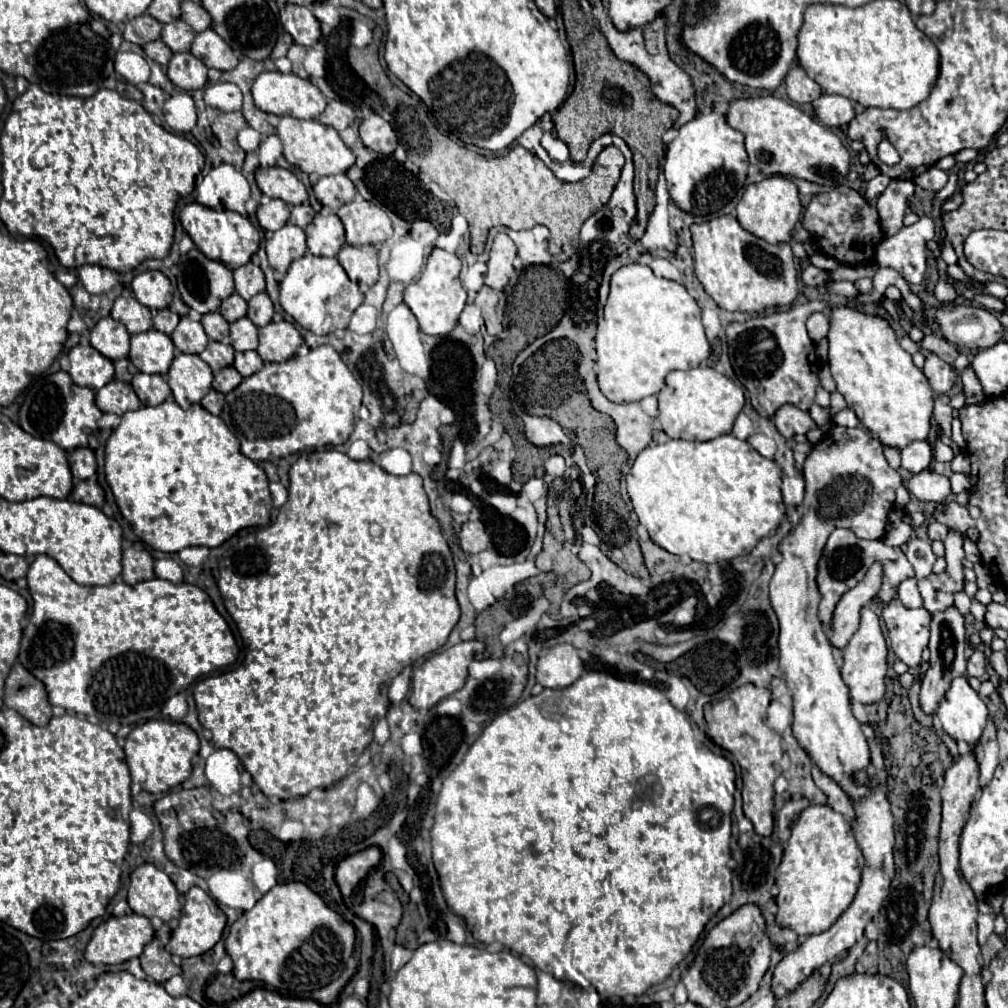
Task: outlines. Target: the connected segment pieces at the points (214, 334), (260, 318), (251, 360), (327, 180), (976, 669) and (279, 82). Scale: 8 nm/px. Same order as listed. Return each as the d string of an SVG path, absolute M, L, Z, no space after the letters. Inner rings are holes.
M212 312L212 314L204 314L202 316L202 326L204 332L208 334L210 340L218 340L218 342L228 342L228 322L222 318L222 314Z
M266 292L256 294L250 302L248 302L248 314L246 314L258 328L266 326L272 316L274 316L274 308L272 308L272 300L268 298Z
M250 350L250 352L236 352L236 358L234 358L234 368L246 378L246 376L252 376L254 372L258 372L262 368L262 360L260 356Z
M344 174L322 176L314 184L314 196L322 206L328 206L336 212L340 206L354 200L356 188L354 188L352 180L348 180L348 176L344 176Z
M974 650L972 656L968 658L968 670L966 670L966 672L968 672L970 676L980 678L980 676L986 672L986 664L988 664L986 654L984 654L982 650Z
M262 72L254 80L252 98L254 98L254 104L262 112L270 112L276 116L290 114L294 118L314 118L316 120L316 116L320 116L320 112L324 112L326 108L324 94L310 80L302 80L296 74L282 74L282 72Z

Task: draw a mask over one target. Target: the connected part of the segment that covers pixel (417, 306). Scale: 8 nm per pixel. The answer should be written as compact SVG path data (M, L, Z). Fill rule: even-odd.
M434 248L420 278L412 284L406 286L404 290L404 304L412 310L412 314L416 316L420 330L424 334L436 336L436 334L448 334L454 330L454 326L458 324L460 312L466 304L466 290L462 288L460 280L460 260L456 254L450 254L446 250Z

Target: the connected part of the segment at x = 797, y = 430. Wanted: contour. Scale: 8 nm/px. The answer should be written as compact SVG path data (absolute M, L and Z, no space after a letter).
M786 404L784 408L780 408L774 416L774 424L778 428L778 432L784 436L784 438L794 438L798 434L806 434L808 430L816 428L814 420L810 418L808 412L796 408L796 406L790 406Z

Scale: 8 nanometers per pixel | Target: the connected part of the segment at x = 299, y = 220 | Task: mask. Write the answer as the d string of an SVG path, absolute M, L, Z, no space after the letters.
M304 202L304 204L292 206L292 210L290 210L290 220L288 220L288 222L304 228L304 226L308 226L308 224L312 222L314 216L316 216L316 212L312 210L312 206L310 206L308 202Z

